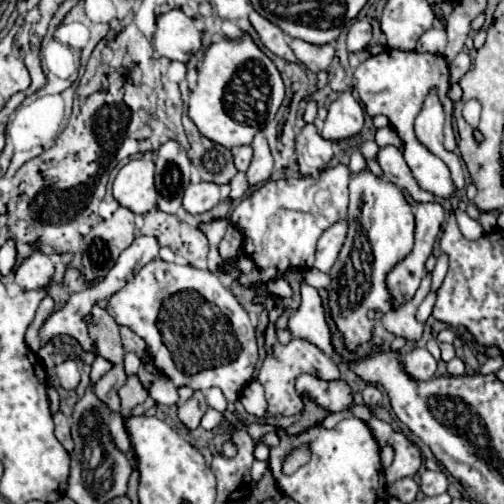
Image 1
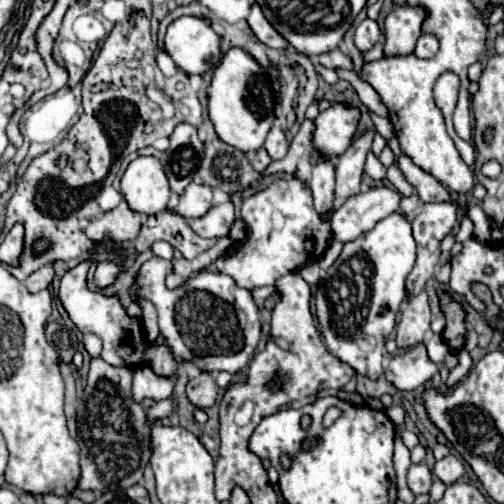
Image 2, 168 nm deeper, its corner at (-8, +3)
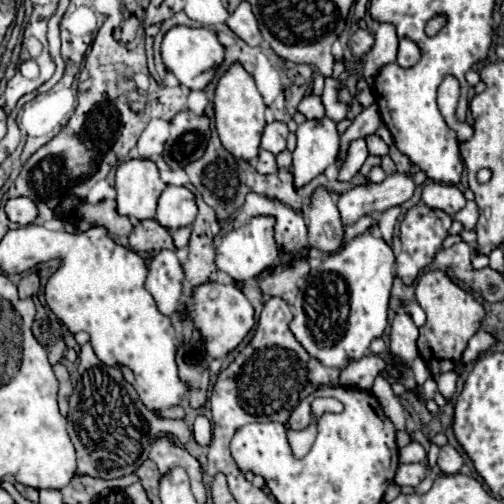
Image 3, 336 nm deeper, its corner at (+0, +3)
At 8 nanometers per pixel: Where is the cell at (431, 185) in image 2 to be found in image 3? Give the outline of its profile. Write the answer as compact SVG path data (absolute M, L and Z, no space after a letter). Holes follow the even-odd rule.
M428 182L426 188L422 190L422 202L430 208L438 208L454 216L460 208L464 208L466 198L456 186L440 184L440 182Z

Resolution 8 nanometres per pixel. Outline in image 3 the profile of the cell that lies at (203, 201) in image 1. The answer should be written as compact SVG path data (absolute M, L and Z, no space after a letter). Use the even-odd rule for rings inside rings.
M168 186L158 200L156 220L166 228L176 230L180 226L190 226L196 218L196 212L196 198L188 188Z

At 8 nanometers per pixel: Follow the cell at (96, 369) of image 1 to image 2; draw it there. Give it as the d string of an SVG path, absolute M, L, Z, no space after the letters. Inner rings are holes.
M92 358L88 384L92 392L86 392L78 406L78 444L80 444L80 466L82 476L78 488L82 490L98 490L108 492L116 488L128 488L142 480L142 472L150 458L150 422L146 416L146 408L132 398L132 374L126 368L116 368L104 362L102 358Z

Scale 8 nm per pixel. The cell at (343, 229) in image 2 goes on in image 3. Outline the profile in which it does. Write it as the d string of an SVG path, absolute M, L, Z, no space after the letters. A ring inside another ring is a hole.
M392 174L380 184L362 184L354 186L352 190L340 194L338 200L338 212L344 226L350 226L358 222L366 214L384 212L392 206L398 206L412 198L414 194L414 182L410 176L404 174Z

